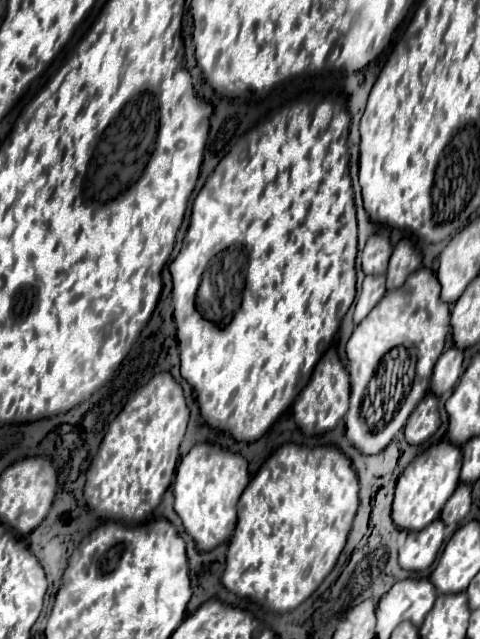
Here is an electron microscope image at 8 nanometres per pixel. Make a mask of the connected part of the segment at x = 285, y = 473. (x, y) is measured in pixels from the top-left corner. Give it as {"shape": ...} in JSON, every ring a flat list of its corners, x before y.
{"shape":[[286,443,282,445,264,465,262,469,256,473,256,477,250,481,250,485,246,487,246,491,242,493,240,497,240,503,238,503,238,525,236,525,236,531,234,531,234,537,228,545,228,553,226,553,226,571,222,575,222,583,228,591,232,591,234,595,238,597,248,597,250,601,270,609,270,611,276,611,276,613,288,613,288,611,294,611,300,603,304,603,318,587,320,583,326,579,326,575,334,569,344,545,346,545,346,537,352,529,352,521,354,521,354,515,358,511,358,505,360,505,360,499,358,499,358,477,350,465,350,459,340,453,338,449,334,447,314,447,314,449,308,449,308,447,302,447,302,445,294,445,294,443]]}

